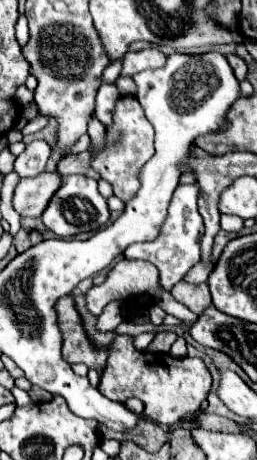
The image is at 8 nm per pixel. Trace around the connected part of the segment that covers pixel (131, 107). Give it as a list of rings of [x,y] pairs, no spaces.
[[[120,96],[116,100],[114,112],[112,112],[112,124],[106,128],[106,142],[102,150],[96,150],[94,146],[90,146],[88,150],[92,158],[92,168],[106,182],[114,186],[114,196],[118,196],[122,202],[132,200],[140,188],[140,182],[138,182],[140,166],[144,166],[154,154],[152,124],[148,122],[148,118],[144,118],[144,110],[134,96]]]

